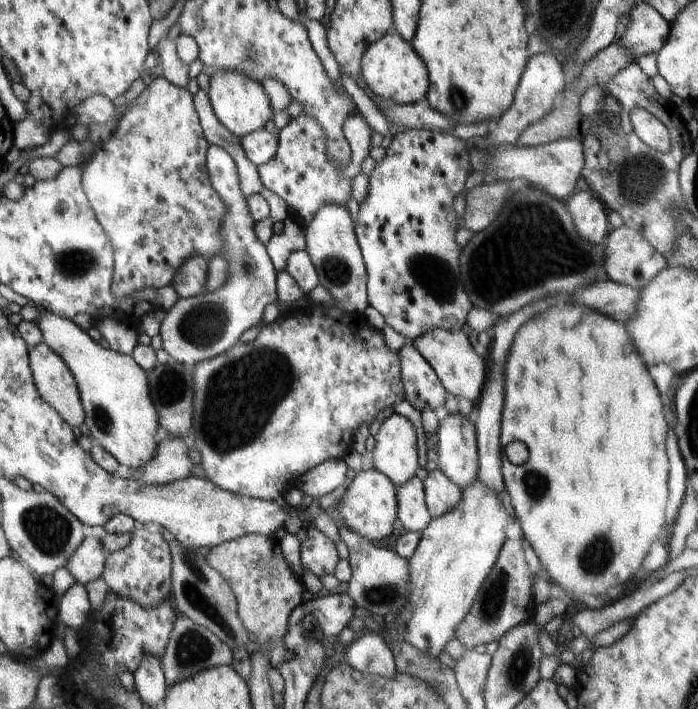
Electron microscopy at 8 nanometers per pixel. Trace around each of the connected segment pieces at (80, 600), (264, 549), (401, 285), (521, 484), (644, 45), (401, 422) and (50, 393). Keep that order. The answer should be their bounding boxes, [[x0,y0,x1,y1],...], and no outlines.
[[57,583,90,630],[205,535,304,645],[355,129,474,342],[500,300,669,600],[617,1,669,61],[373,413,419,486],[28,341,85,426]]

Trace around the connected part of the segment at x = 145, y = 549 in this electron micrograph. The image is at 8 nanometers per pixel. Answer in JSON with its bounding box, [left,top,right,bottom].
[102,525,171,607]

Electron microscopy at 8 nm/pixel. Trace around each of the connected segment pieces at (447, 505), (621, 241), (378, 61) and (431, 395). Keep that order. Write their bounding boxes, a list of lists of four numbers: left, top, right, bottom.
[[422,467,461,518],[603,225,668,289],[360,31,430,105],[398,343,448,413]]

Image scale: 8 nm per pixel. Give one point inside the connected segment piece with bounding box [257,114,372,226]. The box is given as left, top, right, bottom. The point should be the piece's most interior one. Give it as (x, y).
(302, 173)

